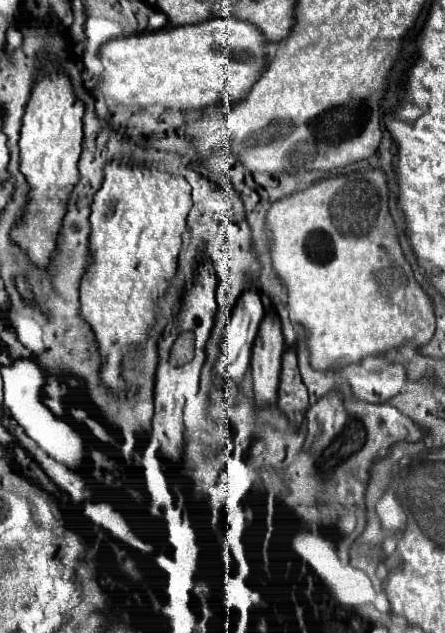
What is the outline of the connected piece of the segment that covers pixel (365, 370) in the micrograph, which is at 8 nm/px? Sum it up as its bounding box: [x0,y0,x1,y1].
[341,356,405,404]

